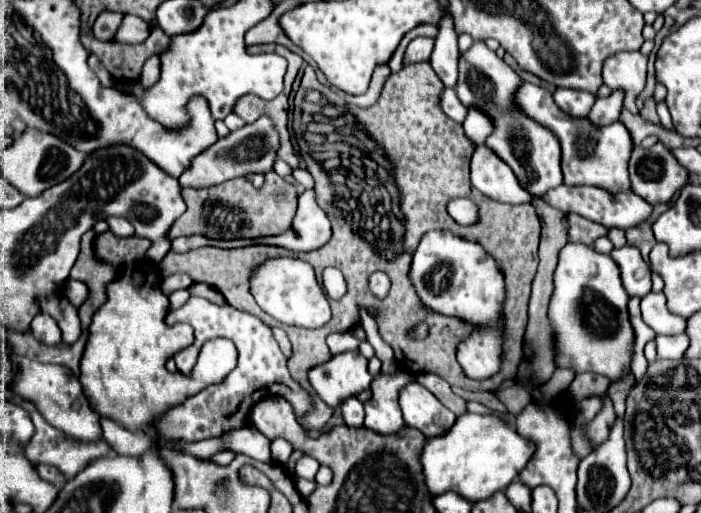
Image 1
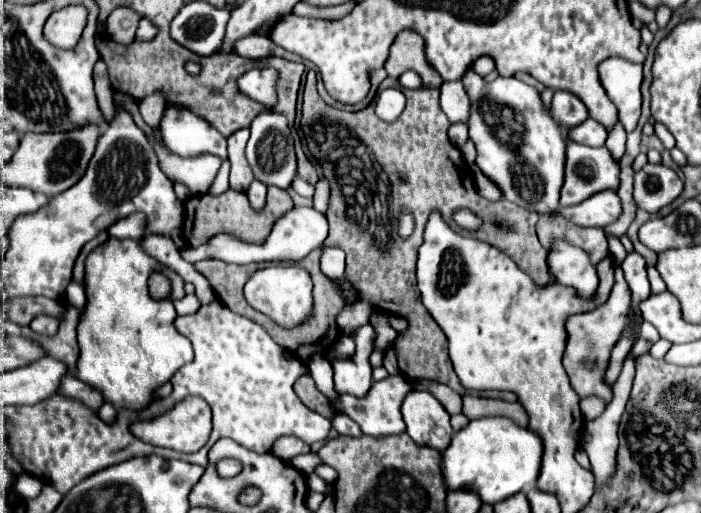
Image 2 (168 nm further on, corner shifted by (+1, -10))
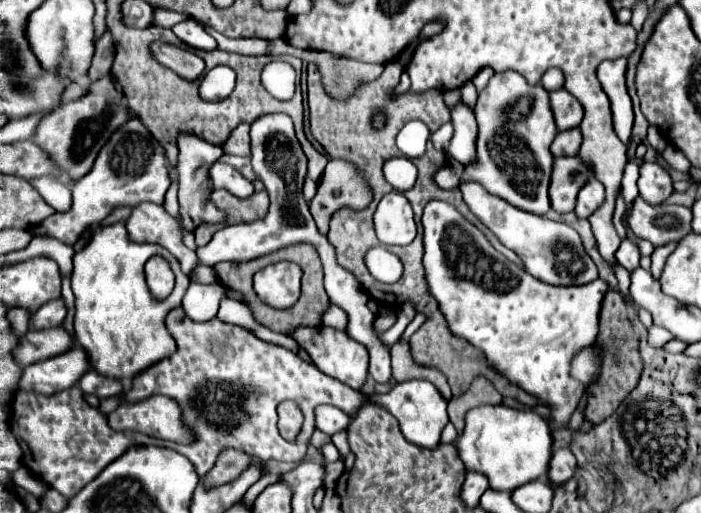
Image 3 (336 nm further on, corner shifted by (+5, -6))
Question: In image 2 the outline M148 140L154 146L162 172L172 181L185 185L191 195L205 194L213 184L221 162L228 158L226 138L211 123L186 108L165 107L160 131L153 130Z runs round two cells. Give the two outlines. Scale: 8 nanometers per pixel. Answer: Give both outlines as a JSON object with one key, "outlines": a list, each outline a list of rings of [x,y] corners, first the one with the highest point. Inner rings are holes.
{"outlines":[[[[165,107],[160,135],[168,150],[181,158],[203,154],[214,154],[221,161],[228,158],[226,138],[211,123],[186,108]]],[[[153,130],[153,134],[148,137],[148,140],[149,143],[154,146],[162,172],[172,181],[181,182],[190,190],[191,195],[202,195],[209,190],[209,187],[213,184],[213,181],[221,168],[222,161],[218,156],[215,156],[214,154],[203,154],[189,159],[181,158],[168,150],[161,139],[160,131],[157,130]]]]}

